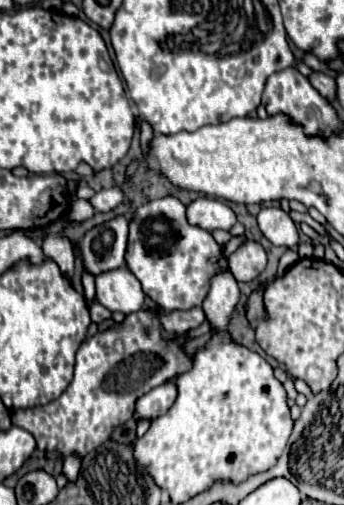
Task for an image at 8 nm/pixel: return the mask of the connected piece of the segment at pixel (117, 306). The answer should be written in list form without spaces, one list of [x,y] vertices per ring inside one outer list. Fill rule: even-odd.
[[[126,267],[110,271],[110,275],[98,275],[96,279],[96,299],[112,313],[136,313],[144,307],[142,285]]]

